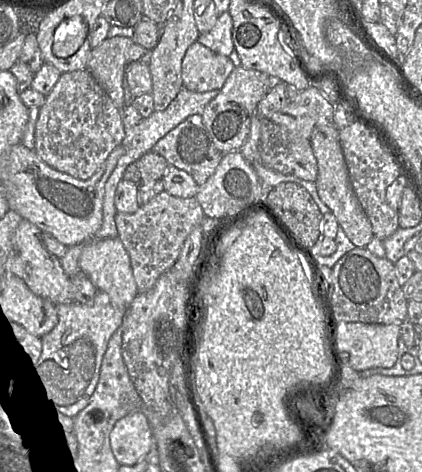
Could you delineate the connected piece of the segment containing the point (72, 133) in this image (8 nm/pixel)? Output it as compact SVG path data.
M87 69L78 70L62 73L50 93L45 97L43 106L39 108L34 151L51 168L73 178L87 180L95 174L109 154L121 145L124 136L125 128L120 110L115 107Z

